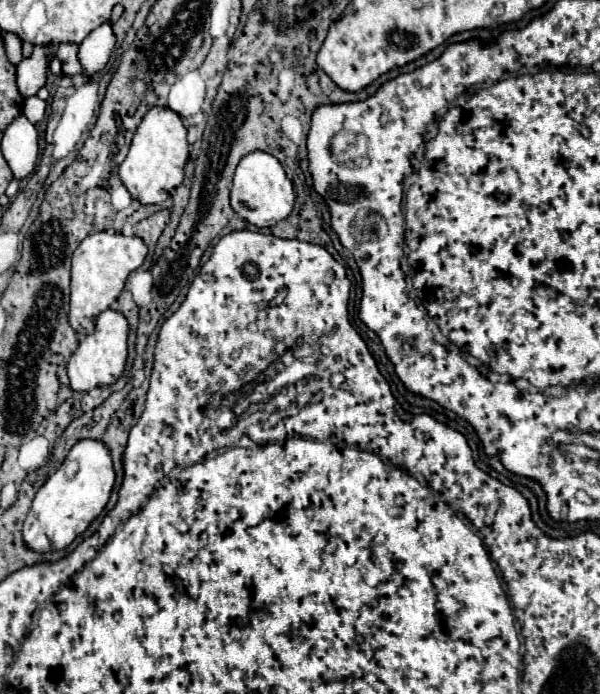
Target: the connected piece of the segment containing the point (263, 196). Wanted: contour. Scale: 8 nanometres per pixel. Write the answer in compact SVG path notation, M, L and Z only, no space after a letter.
M252 151L240 159L230 187L230 203L242 219L256 227L272 227L292 213L294 199L292 181L286 177L282 163L274 155L266 151Z

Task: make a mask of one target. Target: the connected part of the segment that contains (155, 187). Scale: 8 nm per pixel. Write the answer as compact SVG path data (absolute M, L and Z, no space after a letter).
M152 107L134 133L130 153L120 165L120 179L130 195L142 205L164 203L170 197L170 191L182 183L186 161L188 141L182 119L168 107Z

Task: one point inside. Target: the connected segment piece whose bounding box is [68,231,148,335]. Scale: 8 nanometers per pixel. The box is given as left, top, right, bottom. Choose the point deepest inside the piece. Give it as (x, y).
(100, 265)

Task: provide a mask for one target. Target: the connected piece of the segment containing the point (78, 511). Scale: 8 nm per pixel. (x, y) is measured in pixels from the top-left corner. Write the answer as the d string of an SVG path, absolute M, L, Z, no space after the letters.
M80 439L66 455L60 469L52 473L36 493L22 531L24 543L40 553L66 549L104 511L112 495L114 481L116 473L110 449L98 439Z

